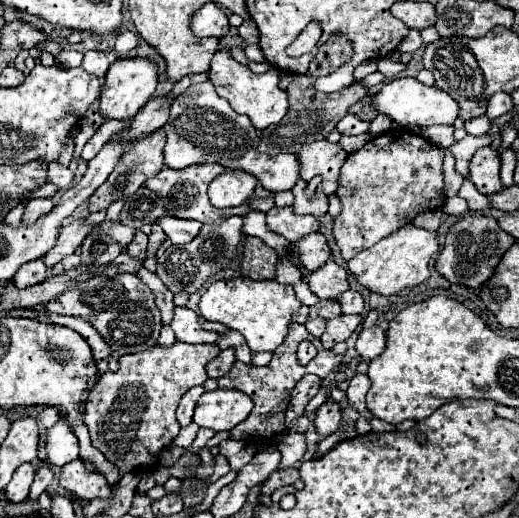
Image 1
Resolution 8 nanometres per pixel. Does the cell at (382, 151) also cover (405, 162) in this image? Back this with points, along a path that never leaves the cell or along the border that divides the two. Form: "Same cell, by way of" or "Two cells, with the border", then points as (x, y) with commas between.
Same cell, by way of (392, 163)

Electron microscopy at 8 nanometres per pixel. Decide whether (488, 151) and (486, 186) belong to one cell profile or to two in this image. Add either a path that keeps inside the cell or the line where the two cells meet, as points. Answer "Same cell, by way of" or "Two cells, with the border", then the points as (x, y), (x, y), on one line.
Same cell, by way of (491, 170)

